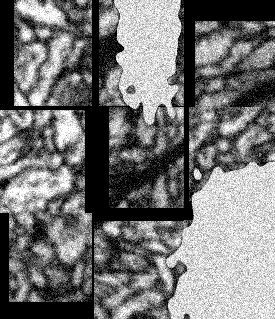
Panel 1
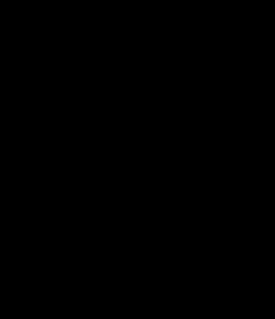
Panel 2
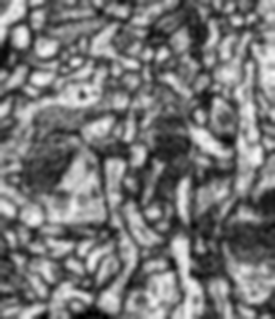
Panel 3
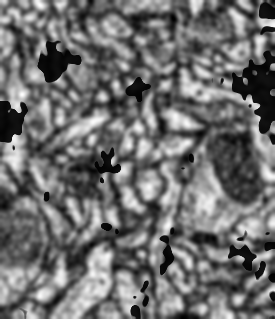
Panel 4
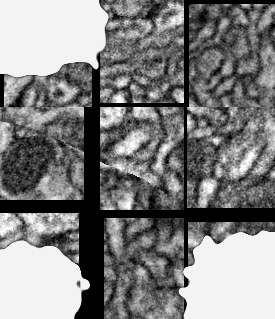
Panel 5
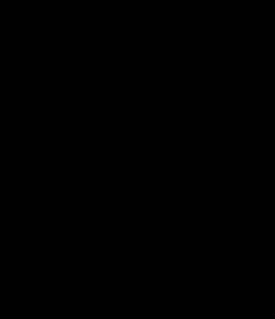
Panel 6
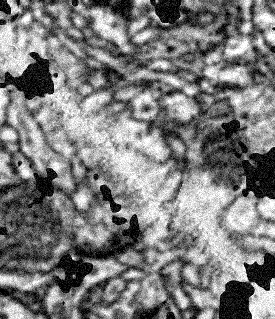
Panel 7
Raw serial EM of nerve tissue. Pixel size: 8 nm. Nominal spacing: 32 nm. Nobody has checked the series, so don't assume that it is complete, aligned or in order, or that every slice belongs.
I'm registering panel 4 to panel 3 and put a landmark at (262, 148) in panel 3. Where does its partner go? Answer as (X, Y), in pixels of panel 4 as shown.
(2, 148)

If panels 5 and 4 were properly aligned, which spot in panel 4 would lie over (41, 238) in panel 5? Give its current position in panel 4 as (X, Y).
(214, 238)

